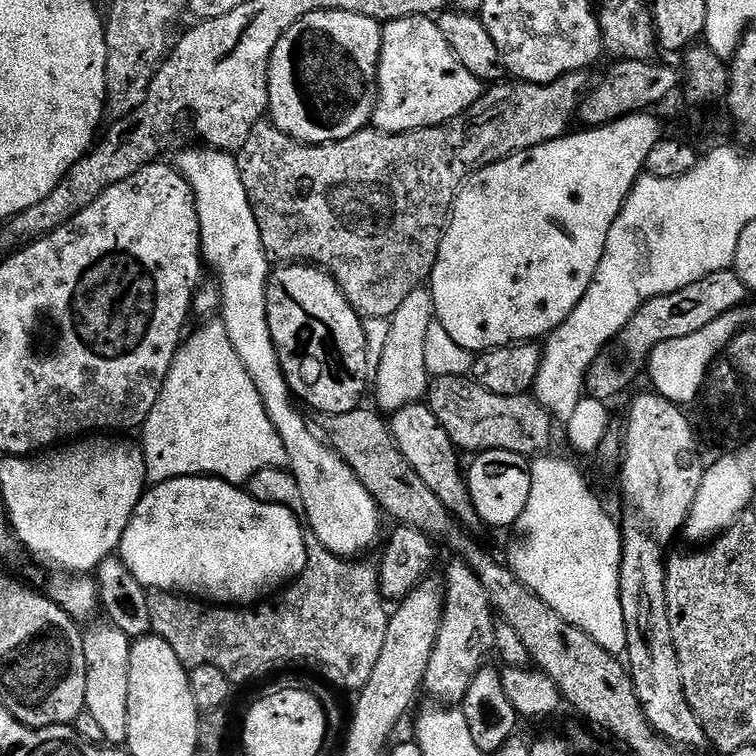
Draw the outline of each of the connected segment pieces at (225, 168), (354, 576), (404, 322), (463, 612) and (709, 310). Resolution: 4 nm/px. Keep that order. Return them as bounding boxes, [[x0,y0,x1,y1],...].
[[174,146,382,558],[148,546,389,693],[374,286,436,414],[423,558,498,706],[586,268,750,402]]

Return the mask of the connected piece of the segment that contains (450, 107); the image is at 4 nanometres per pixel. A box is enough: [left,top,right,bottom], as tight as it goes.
[372,17,482,132]

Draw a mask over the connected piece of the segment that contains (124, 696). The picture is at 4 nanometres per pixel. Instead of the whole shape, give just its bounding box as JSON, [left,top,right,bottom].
[84,622,133,746]

